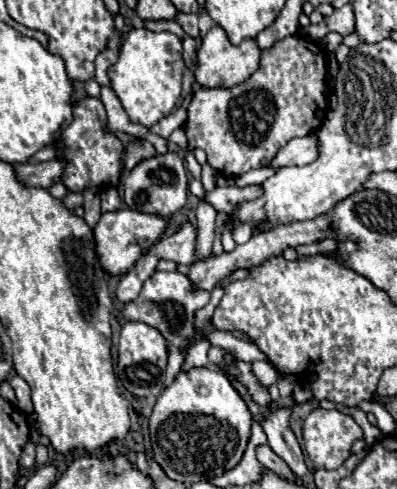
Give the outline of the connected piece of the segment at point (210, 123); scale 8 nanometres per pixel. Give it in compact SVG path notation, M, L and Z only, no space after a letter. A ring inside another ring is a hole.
M293 34L269 50L263 50L261 64L257 72L253 72L245 82L233 88L197 88L193 100L187 108L185 134L193 148L203 148L207 152L207 162L219 170L223 176L241 176L253 168L267 166L267 160L275 156L279 148L283 148L289 140L299 136L309 136L317 132L319 124L327 114L327 52L307 40L305 36Z

